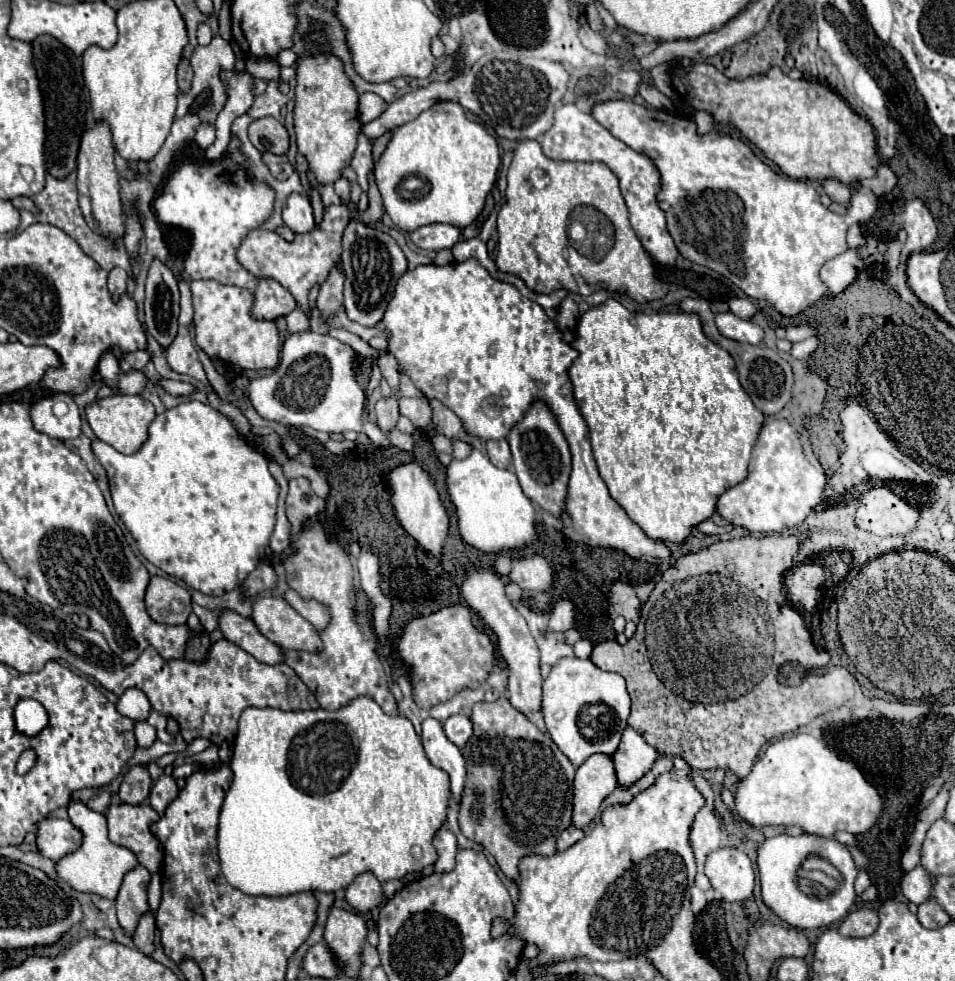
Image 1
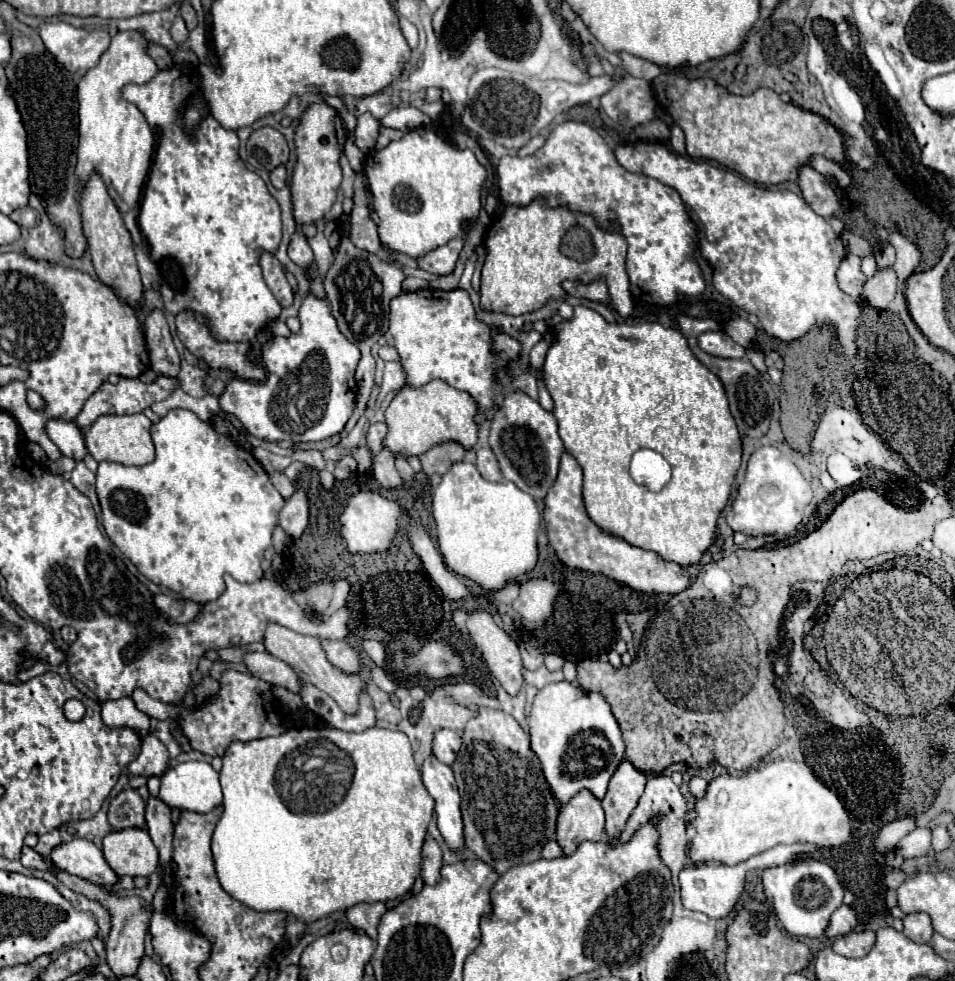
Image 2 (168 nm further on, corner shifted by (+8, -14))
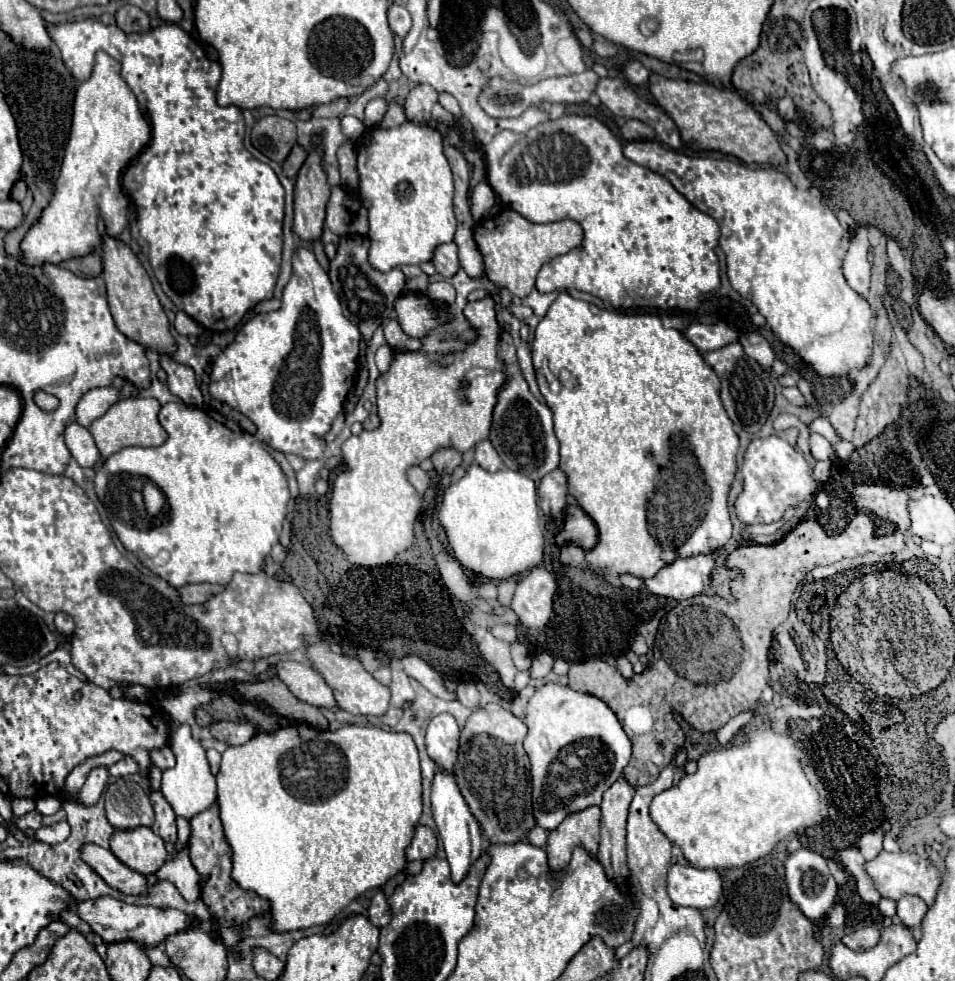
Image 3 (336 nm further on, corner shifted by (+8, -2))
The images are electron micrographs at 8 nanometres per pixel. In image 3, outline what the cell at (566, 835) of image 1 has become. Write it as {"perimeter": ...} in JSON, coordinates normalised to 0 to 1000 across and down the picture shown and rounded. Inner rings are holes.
{"perimeter":[[[561,842],[561,844],[553,850],[553,858],[559,860],[559,862],[570,864],[570,862],[572,862],[572,856],[574,856],[574,846],[570,846],[570,844],[565,844],[565,842]]]}

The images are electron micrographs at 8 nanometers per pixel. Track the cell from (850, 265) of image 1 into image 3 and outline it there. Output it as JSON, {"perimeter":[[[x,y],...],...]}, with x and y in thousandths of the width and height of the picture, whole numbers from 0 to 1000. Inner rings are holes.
{"perimeter":[[[898,232],[890,245],[890,253],[888,253],[888,259],[882,269],[884,283],[903,302],[909,302],[909,294],[911,294],[909,253],[911,253],[911,249],[907,243],[907,234]]]}

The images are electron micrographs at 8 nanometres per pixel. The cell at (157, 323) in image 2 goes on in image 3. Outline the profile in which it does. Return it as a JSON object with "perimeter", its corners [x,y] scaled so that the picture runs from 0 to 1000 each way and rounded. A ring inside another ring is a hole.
{"perimeter":[[[168,361],[168,373],[176,381],[176,396],[182,404],[191,406],[197,414],[209,416],[212,414],[212,402],[207,398],[207,391],[203,387],[203,377],[195,371],[184,369],[178,361]]]}

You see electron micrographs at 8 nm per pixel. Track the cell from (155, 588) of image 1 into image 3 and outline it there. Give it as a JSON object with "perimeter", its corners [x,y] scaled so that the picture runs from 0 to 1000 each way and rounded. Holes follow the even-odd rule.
{"perimeter":[[[199,595],[193,599],[186,599],[186,606],[193,616],[209,616],[232,601],[235,601],[235,597],[228,597],[228,595]]]}

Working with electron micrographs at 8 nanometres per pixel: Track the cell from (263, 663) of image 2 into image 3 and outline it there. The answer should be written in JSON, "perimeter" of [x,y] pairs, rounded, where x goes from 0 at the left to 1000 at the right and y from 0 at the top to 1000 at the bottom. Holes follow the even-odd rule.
{"perimeter":[[[299,673],[299,675],[291,675],[287,681],[291,685],[291,691],[304,701],[304,705],[312,714],[333,722],[346,722],[346,724],[356,722],[339,691],[325,679]]]}

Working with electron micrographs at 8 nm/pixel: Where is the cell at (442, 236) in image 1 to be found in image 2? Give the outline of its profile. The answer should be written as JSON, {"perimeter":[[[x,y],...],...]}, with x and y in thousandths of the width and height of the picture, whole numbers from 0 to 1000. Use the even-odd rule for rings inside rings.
{"perimeter":[[[475,243],[469,249],[465,249],[465,251],[452,255],[452,257],[448,257],[446,261],[442,261],[438,265],[438,269],[440,269],[442,275],[446,275],[450,279],[459,279],[459,281],[473,279],[484,251],[486,251],[486,245],[484,243]]]}

